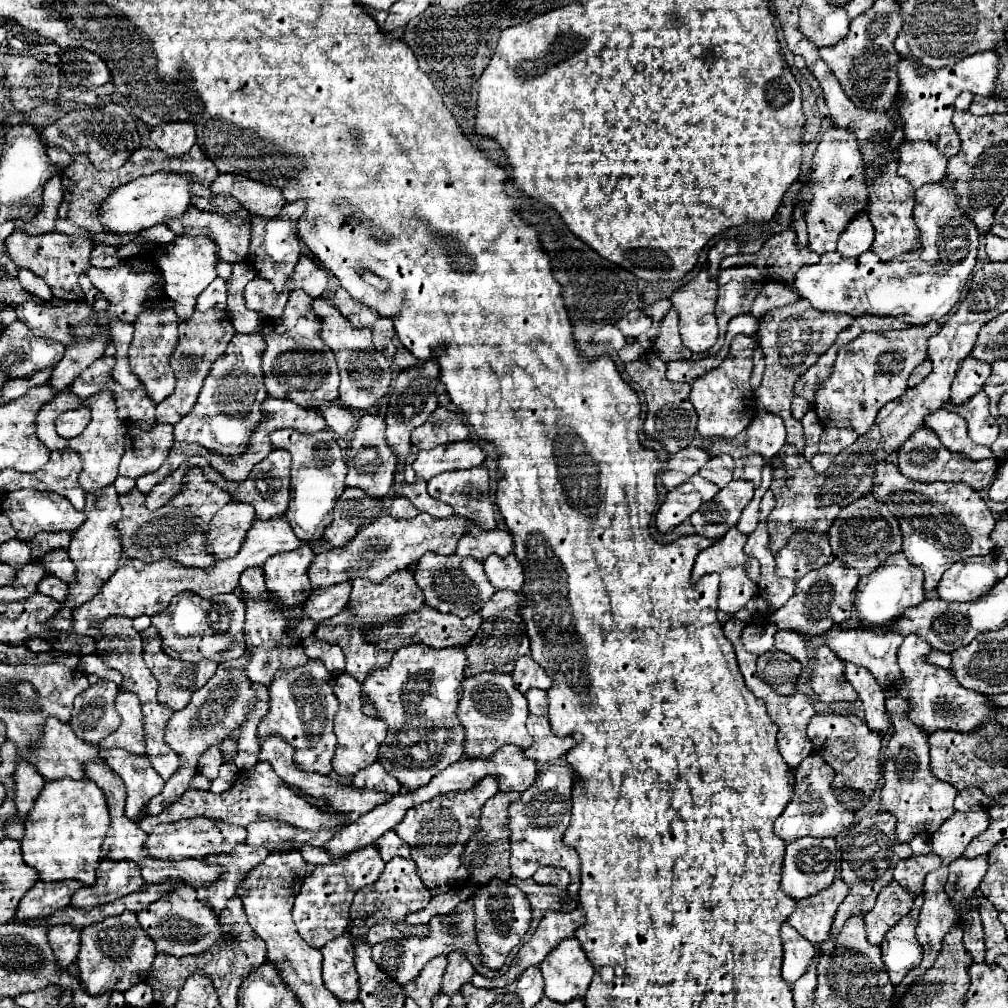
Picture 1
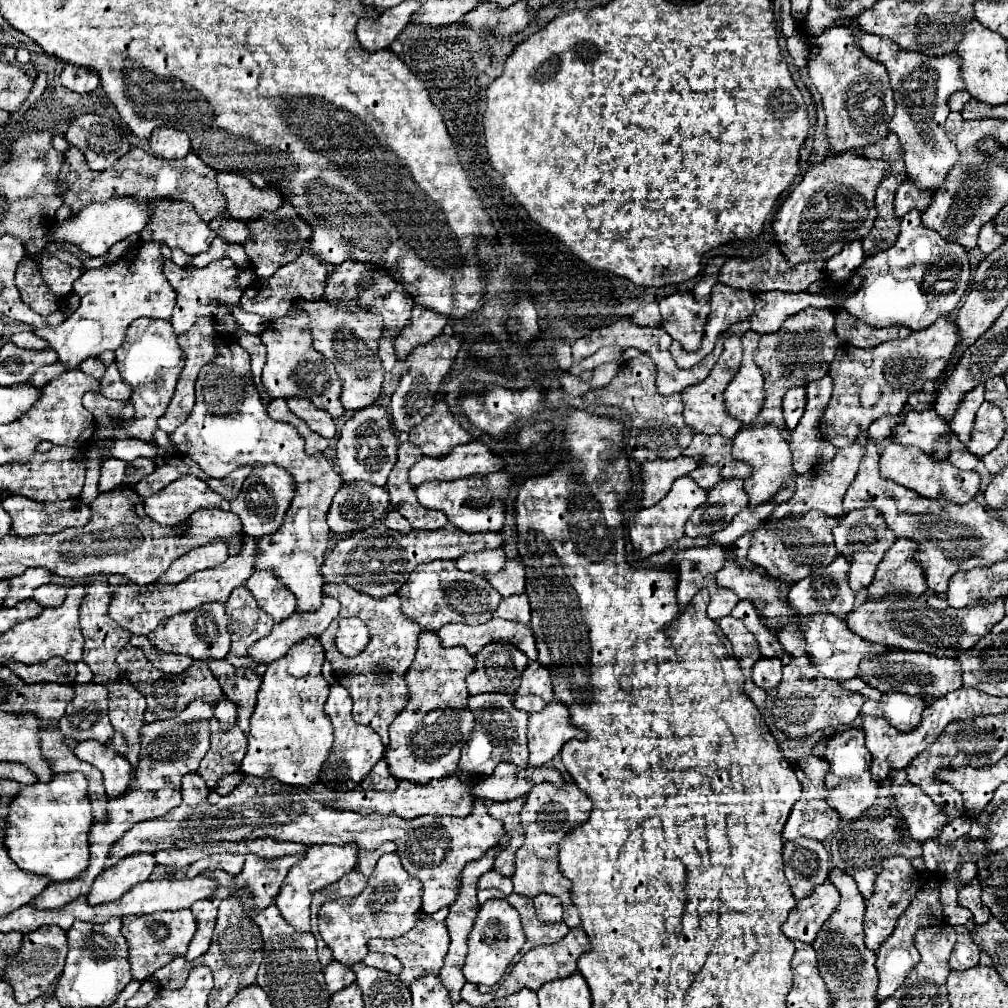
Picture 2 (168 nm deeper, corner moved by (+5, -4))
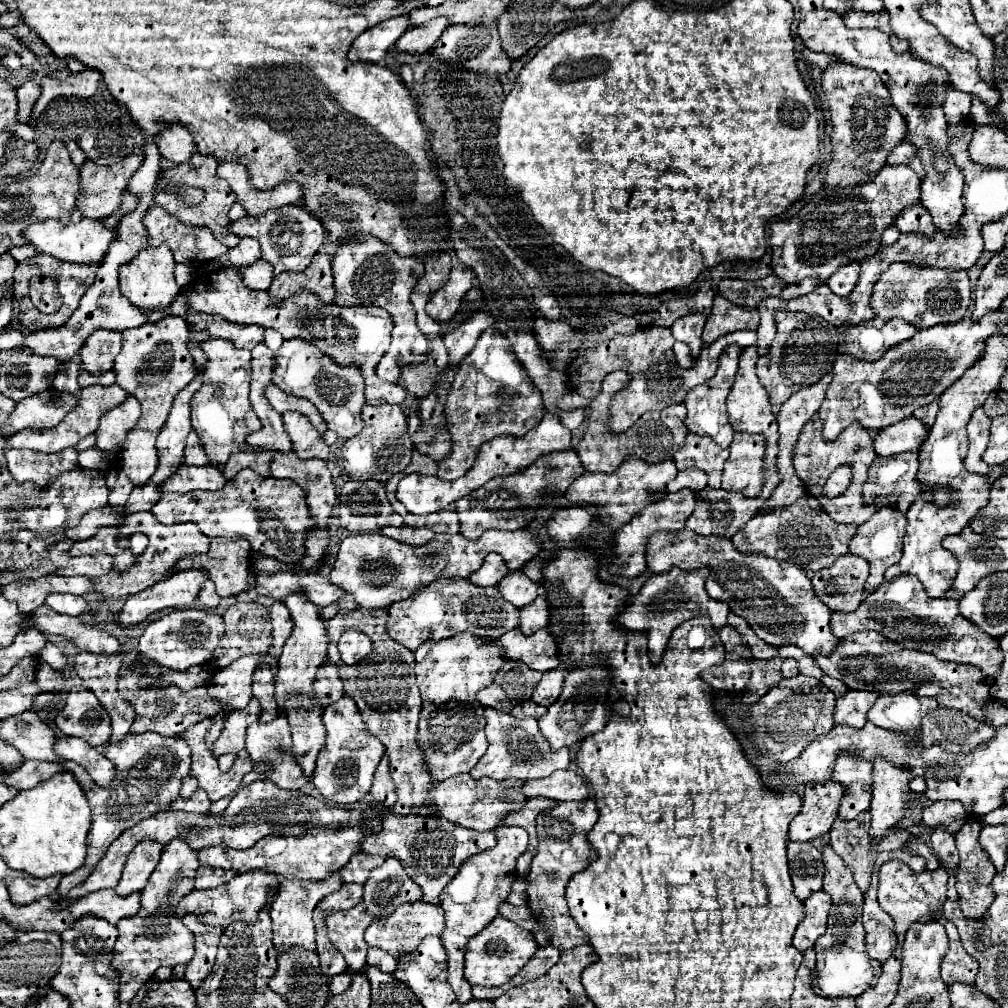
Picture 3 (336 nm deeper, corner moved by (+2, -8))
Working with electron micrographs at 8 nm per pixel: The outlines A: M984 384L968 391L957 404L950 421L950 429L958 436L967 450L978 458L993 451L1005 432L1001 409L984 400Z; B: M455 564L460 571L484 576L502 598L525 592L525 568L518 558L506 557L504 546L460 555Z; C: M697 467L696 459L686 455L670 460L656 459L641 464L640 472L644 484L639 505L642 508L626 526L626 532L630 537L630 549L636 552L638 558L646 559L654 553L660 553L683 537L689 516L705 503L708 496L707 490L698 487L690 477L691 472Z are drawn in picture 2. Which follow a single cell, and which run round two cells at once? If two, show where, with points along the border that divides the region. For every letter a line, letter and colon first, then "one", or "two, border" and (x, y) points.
A: two, border (984, 400), (976, 410), (971, 434), (966, 443)
B: two, border (508, 559), (497, 572), (489, 572), (483, 575)
C: two, border (689, 476), (679, 476), (657, 502), (642, 508)

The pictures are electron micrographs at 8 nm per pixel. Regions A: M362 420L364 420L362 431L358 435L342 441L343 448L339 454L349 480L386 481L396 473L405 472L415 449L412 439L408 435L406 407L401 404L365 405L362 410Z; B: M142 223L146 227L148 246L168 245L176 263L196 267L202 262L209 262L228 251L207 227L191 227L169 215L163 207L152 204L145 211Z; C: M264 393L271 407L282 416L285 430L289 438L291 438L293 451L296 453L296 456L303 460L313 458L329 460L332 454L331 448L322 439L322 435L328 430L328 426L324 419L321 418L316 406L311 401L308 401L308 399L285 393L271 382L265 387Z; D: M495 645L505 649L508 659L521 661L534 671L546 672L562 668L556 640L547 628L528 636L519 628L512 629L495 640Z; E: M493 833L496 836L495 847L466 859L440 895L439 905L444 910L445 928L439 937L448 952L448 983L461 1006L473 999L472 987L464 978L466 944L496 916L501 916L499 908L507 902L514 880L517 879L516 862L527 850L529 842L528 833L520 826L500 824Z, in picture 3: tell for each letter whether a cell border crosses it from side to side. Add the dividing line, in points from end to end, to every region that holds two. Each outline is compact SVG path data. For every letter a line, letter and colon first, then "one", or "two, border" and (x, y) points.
A: one
B: one
C: two, border (282, 416), (287, 411), (298, 411), (322, 434)
D: one
E: one

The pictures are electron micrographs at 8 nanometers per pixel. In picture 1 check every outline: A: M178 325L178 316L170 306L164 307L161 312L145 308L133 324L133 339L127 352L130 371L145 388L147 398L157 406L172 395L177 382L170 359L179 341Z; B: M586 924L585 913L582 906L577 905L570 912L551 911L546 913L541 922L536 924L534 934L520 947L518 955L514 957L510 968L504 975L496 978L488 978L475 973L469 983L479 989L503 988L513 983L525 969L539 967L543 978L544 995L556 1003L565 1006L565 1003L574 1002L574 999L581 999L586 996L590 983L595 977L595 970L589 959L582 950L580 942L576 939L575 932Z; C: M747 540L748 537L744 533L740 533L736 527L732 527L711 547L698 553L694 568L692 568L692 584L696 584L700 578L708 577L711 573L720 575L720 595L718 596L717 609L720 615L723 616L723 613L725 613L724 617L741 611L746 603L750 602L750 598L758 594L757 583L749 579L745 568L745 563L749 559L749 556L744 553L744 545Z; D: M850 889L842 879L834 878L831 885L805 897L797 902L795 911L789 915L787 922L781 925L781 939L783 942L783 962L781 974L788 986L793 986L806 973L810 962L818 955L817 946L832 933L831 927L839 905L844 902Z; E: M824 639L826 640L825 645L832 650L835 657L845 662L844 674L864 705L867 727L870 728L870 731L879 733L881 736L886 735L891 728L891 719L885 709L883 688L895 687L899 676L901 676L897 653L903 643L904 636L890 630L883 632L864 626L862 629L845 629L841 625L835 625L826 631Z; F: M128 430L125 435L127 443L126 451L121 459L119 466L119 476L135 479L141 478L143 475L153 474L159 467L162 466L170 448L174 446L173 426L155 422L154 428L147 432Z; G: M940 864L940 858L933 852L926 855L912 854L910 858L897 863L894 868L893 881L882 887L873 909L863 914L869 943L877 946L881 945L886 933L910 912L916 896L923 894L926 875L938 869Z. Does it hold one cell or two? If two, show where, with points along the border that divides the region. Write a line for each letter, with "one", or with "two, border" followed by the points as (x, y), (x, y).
A: one
B: two, border (575, 936), (565, 938), (539, 966)
C: one
D: two, border (787, 921), (807, 940), (817, 945)
E: two, border (845, 662), (863, 666), (883, 687)
F: one
G: two, border (893, 880), (897, 880), (915, 896)

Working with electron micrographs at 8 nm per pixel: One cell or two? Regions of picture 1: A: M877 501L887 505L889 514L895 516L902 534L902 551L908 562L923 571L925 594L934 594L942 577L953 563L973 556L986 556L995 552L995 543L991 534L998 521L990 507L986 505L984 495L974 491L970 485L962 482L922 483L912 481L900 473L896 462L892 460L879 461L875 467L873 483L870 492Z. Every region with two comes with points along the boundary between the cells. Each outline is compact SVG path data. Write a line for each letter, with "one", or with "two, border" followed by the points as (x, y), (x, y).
A: one

